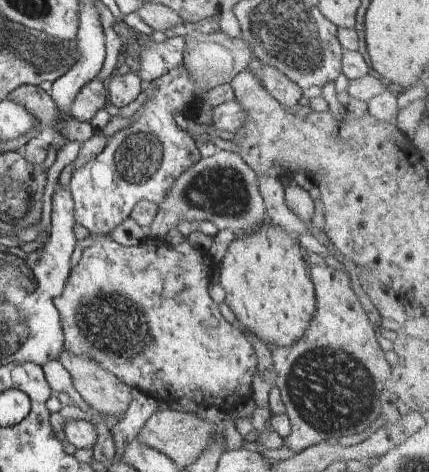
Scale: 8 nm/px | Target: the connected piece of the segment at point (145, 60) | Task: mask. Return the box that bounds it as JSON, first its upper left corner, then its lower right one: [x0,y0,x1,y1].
[136,36,186,81]

